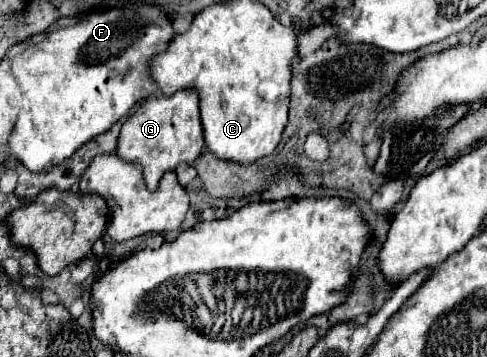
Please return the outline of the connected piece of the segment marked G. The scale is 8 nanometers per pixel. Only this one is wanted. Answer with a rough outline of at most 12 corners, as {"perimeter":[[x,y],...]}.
{"perimeter":[[194,90],[154,94],[122,124],[116,154],[164,172],[200,156]]}

